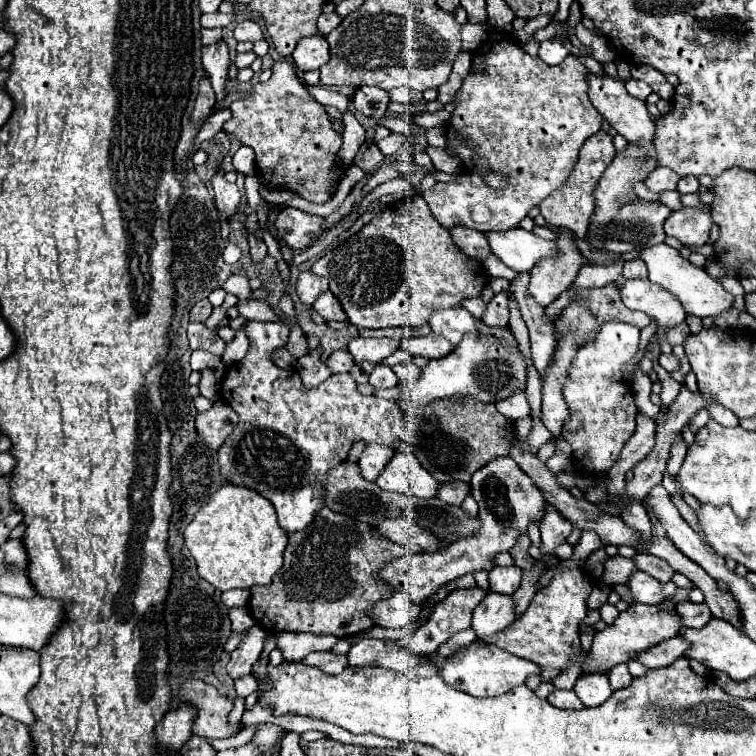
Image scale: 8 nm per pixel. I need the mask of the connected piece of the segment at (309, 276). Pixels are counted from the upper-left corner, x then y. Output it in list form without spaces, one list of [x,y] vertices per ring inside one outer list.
[[[304,271],[296,283],[296,293],[298,293],[300,301],[306,305],[314,305],[318,295],[322,295],[326,291],[328,291],[328,281],[310,271]]]

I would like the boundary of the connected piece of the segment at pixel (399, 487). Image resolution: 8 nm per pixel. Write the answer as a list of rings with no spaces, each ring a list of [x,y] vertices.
[[[396,451],[382,475],[376,479],[380,489],[398,491],[414,497],[436,497],[440,483],[420,465],[420,461],[410,453]]]

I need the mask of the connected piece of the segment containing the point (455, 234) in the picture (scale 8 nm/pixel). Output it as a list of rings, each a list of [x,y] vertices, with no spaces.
[[[454,227],[450,229],[450,235],[454,239],[454,243],[472,259],[476,261],[484,261],[490,253],[490,245],[486,241],[486,235],[480,233],[480,231],[472,231],[472,229],[466,229],[466,227]]]

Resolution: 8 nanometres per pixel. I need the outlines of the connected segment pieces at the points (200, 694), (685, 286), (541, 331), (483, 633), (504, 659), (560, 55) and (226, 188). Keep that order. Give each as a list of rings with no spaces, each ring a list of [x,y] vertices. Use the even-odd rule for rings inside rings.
[[[184,679],[178,693],[180,703],[194,705],[198,715],[192,723],[192,733],[198,737],[230,737],[236,729],[228,725],[228,713],[232,711],[232,701],[218,693],[216,687],[196,679]],[[196,691],[196,695],[194,695]]]
[[[666,243],[648,247],[640,251],[640,257],[646,261],[648,267],[648,279],[656,285],[660,285],[662,289],[670,291],[672,295],[678,297],[678,301],[684,305],[684,311],[688,315],[696,315],[696,317],[714,317],[722,311],[728,311],[734,305],[734,297],[724,291],[724,287],[720,285],[718,279],[708,277],[706,269],[700,269],[696,265],[692,265],[688,259],[684,259],[676,249],[668,247]]]
[[[522,273],[518,279],[512,281],[512,293],[520,305],[522,317],[530,329],[530,351],[532,351],[532,361],[534,367],[540,373],[540,379],[544,381],[546,377],[546,369],[550,367],[556,347],[558,347],[558,339],[556,339],[556,331],[554,331],[554,323],[548,321],[544,307],[540,307],[538,303],[534,303],[528,295],[528,273]]]
[[[488,593],[472,613],[472,629],[478,639],[488,639],[516,621],[510,595]]]
[[[474,641],[468,647],[464,647],[462,651],[448,657],[440,671],[442,679],[450,687],[454,687],[458,691],[466,691],[468,695],[474,695],[474,697],[502,695],[502,693],[510,691],[512,687],[522,685],[526,681],[526,677],[532,673],[540,673],[540,667],[536,663],[532,663],[528,659],[520,659],[508,651],[498,649],[496,645],[482,643],[482,641]]]
[[[546,39],[540,43],[540,59],[548,65],[560,65],[568,55],[568,49],[556,41],[556,39]]]
[[[216,173],[212,179],[212,187],[214,187],[214,201],[216,201],[218,213],[226,221],[230,221],[238,213],[238,203],[240,203],[240,191],[236,183],[228,183],[222,177],[222,173]]]

